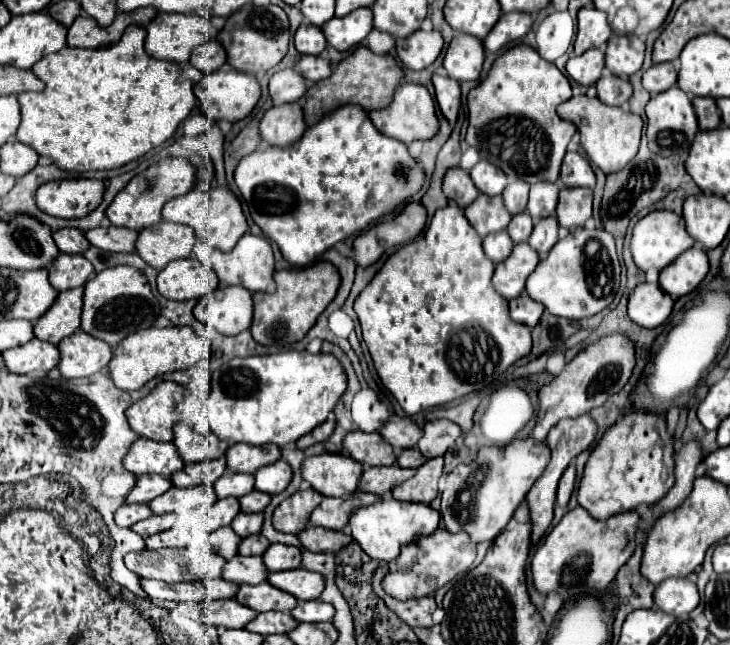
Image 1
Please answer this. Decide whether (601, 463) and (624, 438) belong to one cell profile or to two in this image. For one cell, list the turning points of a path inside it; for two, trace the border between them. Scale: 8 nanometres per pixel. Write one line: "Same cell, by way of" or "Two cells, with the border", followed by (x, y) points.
Same cell, by way of (607, 447)

